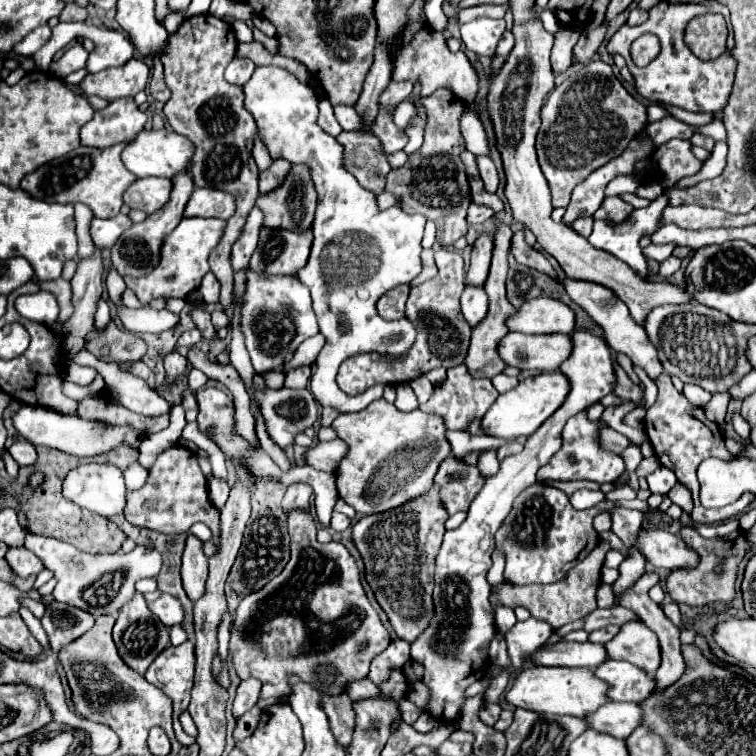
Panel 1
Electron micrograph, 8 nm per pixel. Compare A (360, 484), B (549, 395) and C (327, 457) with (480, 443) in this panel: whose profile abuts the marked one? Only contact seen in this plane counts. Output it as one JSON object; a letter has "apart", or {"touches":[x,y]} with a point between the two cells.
{"A":{"touches":[448,441]},"B":{"touches":[497,437]},"C":"apart"}

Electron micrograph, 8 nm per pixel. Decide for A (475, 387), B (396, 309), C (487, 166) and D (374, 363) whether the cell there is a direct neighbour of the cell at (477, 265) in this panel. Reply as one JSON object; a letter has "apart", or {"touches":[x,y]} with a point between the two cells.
{"A":"apart","B":"apart","C":"apart","D":{"touches":[464,279]}}

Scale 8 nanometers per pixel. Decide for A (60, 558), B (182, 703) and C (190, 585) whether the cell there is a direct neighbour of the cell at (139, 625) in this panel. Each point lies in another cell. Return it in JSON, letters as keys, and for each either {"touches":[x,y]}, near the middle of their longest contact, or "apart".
{"A":{"touches":[126,603]},"B":{"touches":[155,657]},"C":"apart"}

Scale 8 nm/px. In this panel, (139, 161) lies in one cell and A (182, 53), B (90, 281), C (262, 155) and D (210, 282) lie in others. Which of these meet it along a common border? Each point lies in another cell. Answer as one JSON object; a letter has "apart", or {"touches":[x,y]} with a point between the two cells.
{"A":{"touches":[189,141]},"B":"apart","C":"apart","D":"apart"}

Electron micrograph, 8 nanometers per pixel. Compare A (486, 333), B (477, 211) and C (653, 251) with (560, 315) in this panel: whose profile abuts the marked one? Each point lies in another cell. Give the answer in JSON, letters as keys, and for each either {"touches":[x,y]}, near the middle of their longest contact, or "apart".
{"A":{"touches":[508,318]},"B":"apart","C":"apart"}

